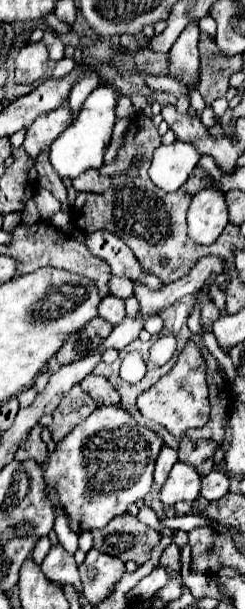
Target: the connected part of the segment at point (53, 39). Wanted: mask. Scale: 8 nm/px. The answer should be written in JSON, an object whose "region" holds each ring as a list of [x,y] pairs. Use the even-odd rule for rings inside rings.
{"region":[[[46,29],[44,31],[42,41],[48,48],[50,59],[54,61],[59,61],[64,57],[65,46],[51,29]]]}

